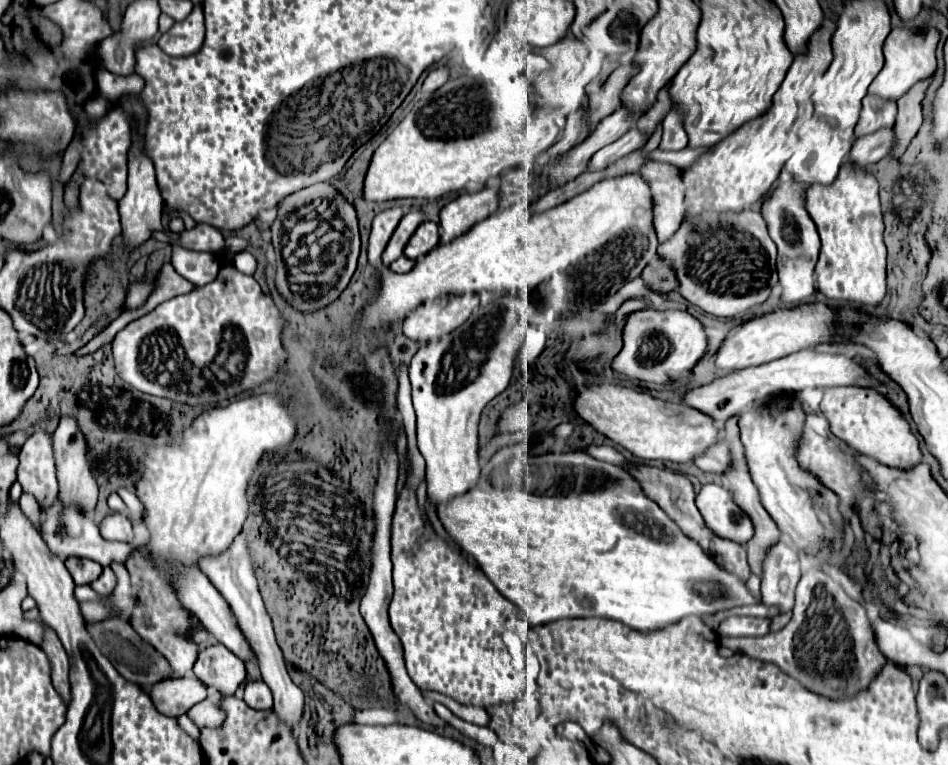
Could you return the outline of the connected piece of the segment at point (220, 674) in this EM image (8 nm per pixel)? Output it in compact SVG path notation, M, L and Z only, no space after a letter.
M214 644L198 654L194 674L208 688L214 688L224 696L230 696L244 682L246 668L244 662L238 656L234 656L224 644Z

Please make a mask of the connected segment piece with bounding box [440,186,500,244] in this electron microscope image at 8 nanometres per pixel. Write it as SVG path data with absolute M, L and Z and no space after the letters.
M488 186L476 194L462 194L440 210L440 244L468 232L478 220L498 210L498 188Z

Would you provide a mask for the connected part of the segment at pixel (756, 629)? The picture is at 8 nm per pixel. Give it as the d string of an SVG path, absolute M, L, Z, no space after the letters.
M730 616L722 620L718 634L720 636L764 636L770 632L768 618L746 618L746 616Z

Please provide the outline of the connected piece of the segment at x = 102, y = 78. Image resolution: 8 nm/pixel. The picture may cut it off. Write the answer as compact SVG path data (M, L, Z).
M100 70L96 76L96 84L98 84L98 94L104 96L106 100L114 102L118 100L122 94L138 94L144 88L144 80L137 74L130 76L114 76L108 70Z

